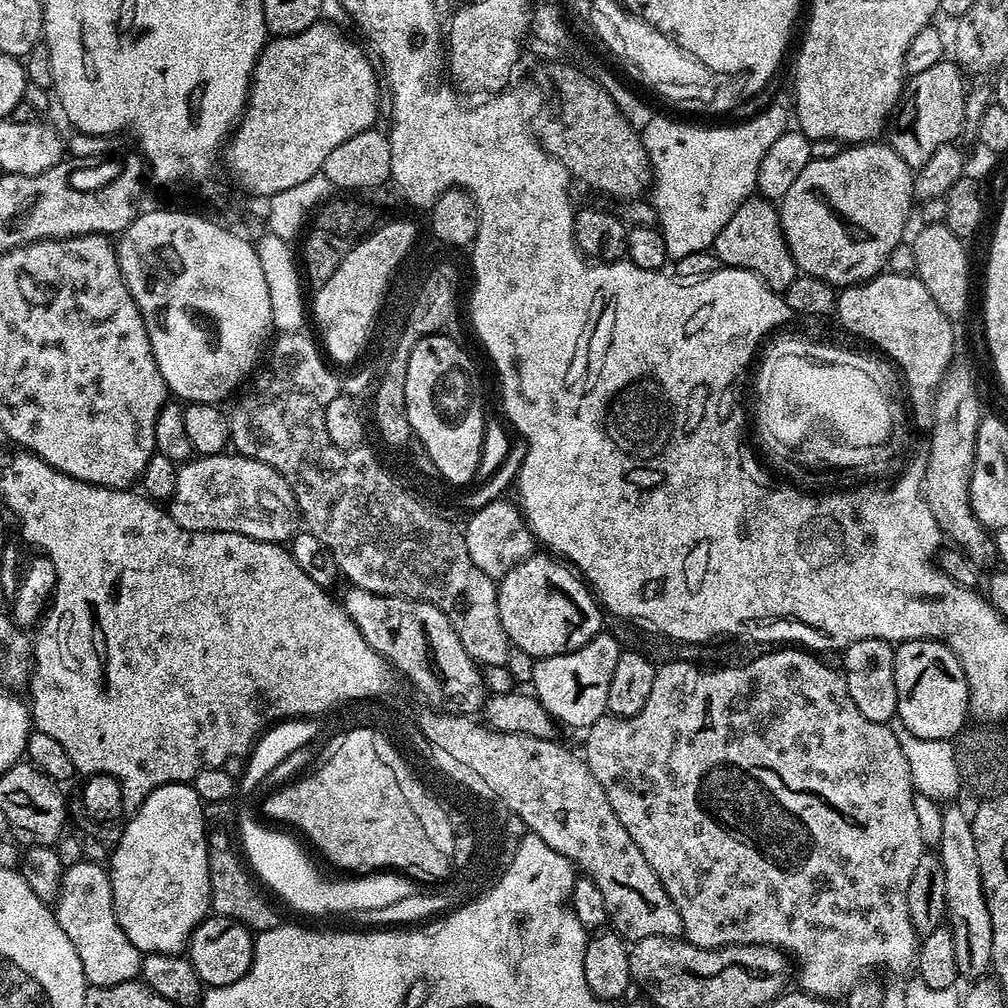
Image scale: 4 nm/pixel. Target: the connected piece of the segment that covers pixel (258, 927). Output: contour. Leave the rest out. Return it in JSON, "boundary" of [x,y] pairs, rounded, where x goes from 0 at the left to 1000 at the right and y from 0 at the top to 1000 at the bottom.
{"boundary":[[[214,819],[206,825],[206,862],[208,863],[208,887],[210,888],[209,904],[215,909],[223,909],[242,917],[251,926],[263,925],[275,920],[276,912],[274,913],[273,903],[266,898],[265,891],[254,882],[254,879],[256,880],[255,874],[251,872],[247,862],[240,856],[236,845],[236,850],[234,850],[234,845],[230,842],[230,833],[226,830],[226,825],[222,821],[224,820]]]}

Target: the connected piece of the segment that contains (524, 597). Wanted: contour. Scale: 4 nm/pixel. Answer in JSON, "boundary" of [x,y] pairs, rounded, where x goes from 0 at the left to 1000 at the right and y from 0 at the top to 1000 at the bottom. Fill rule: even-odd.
{"boundary":[[[529,550],[523,552],[518,558],[514,558],[500,571],[495,572],[492,588],[494,589],[494,609],[498,613],[498,625],[502,625],[507,642],[517,643],[522,645],[522,649],[526,649],[529,653],[538,651],[553,651],[554,649],[562,649],[573,645],[577,641],[581,641],[584,637],[597,627],[597,615],[595,619],[595,607],[597,608],[596,600],[593,598],[592,592],[589,590],[588,584],[563,559],[555,560],[553,553],[548,550],[540,550],[544,552],[535,552]]]}

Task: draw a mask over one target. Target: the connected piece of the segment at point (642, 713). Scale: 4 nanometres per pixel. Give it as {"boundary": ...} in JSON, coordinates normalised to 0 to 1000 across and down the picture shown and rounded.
{"boundary":[[[790,641],[775,643],[778,643],[775,647],[762,646],[756,653],[752,653],[752,657],[733,661],[710,661],[707,662],[707,667],[701,667],[700,664],[694,663],[698,661],[682,655],[664,655],[656,658],[651,664],[649,681],[645,684],[645,692],[641,692],[641,700],[637,700],[637,704],[633,704],[633,708],[628,710],[601,708],[593,716],[585,719],[581,724],[583,735],[579,738],[577,749],[583,755],[583,763],[587,765],[589,772],[593,772],[593,776],[601,784],[601,792],[605,792],[605,800],[609,800],[609,808],[613,808],[613,815],[617,819],[621,819],[621,823],[625,827],[625,831],[629,831],[633,843],[637,843],[641,855],[645,855],[649,867],[653,867],[661,887],[665,887],[665,891],[677,911],[678,932],[693,940],[719,940],[725,937],[765,937],[766,939],[784,946],[789,955],[790,952],[794,955],[793,979],[797,983],[803,984],[805,988],[812,988],[815,992],[832,993],[861,968],[859,966],[864,960],[878,960],[881,964],[897,964],[900,960],[904,961],[908,957],[911,930],[907,923],[907,915],[903,913],[903,899],[899,897],[899,889],[903,883],[903,871],[907,871],[907,859],[911,859],[911,851],[918,848],[919,838],[911,821],[910,805],[907,804],[907,792],[905,790],[907,783],[903,768],[903,756],[899,756],[899,748],[895,748],[895,740],[891,740],[891,732],[887,732],[884,721],[881,718],[863,716],[863,712],[857,711],[852,706],[851,700],[847,700],[847,692],[843,692],[843,685],[836,670],[830,664],[828,667],[823,660],[816,659],[813,656],[816,654],[813,650],[802,645],[795,645]]]}

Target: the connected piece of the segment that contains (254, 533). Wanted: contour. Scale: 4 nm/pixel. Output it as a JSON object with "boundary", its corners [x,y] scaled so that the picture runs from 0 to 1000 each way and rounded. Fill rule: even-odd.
{"boundary":[[[226,451],[182,457],[175,465],[175,481],[165,500],[167,511],[189,528],[235,528],[253,536],[289,537],[300,513],[284,474],[258,456]]]}

